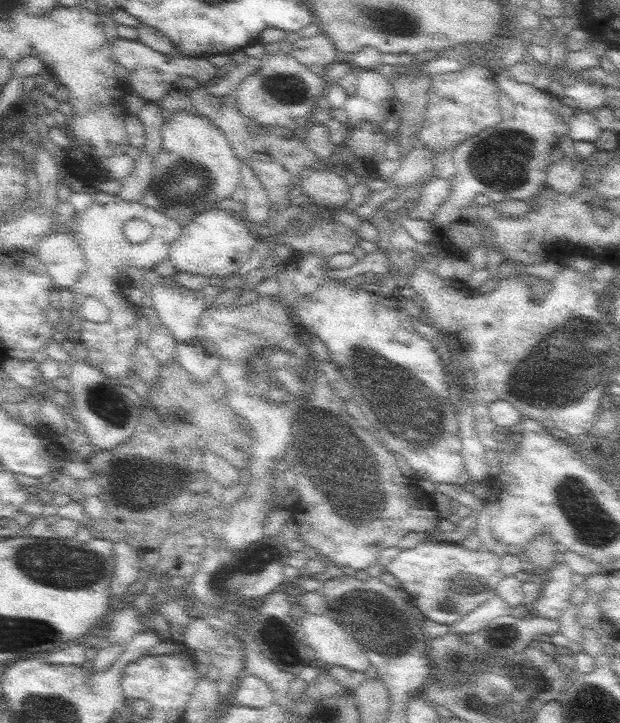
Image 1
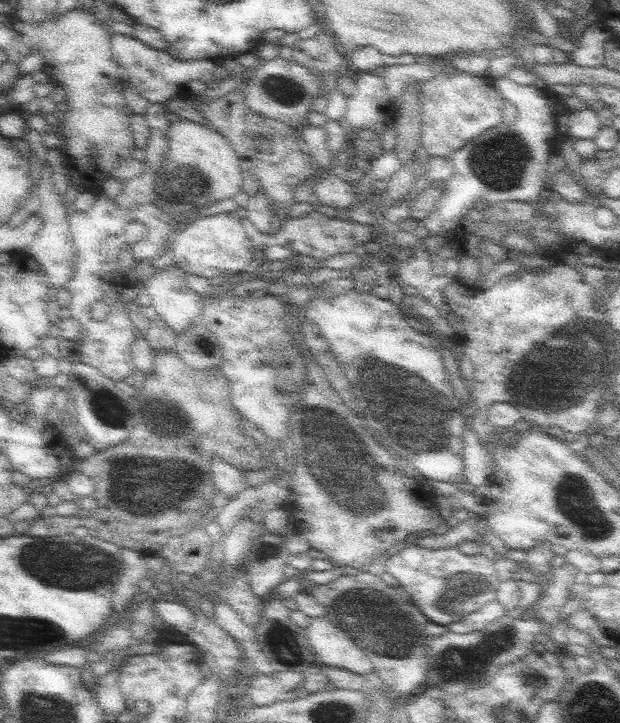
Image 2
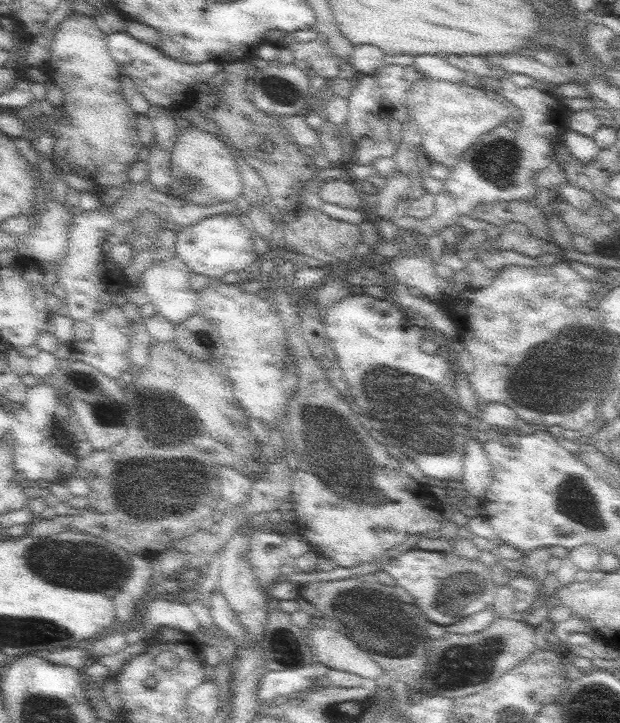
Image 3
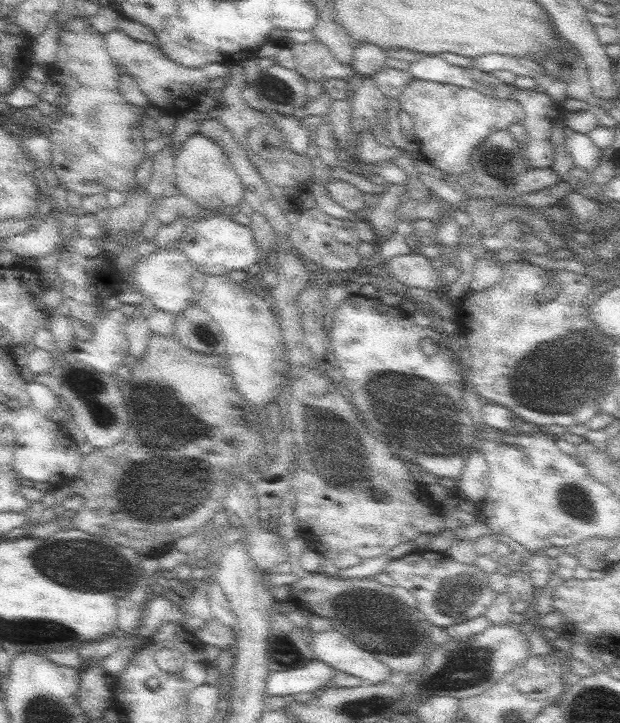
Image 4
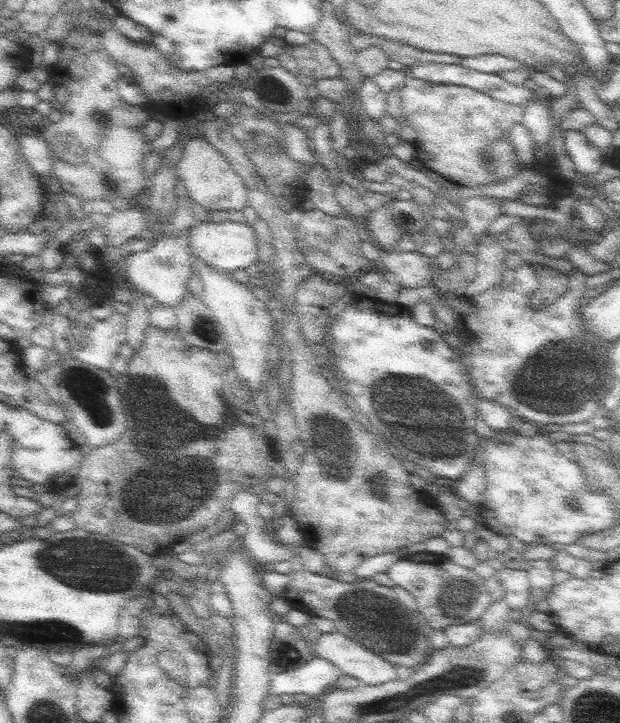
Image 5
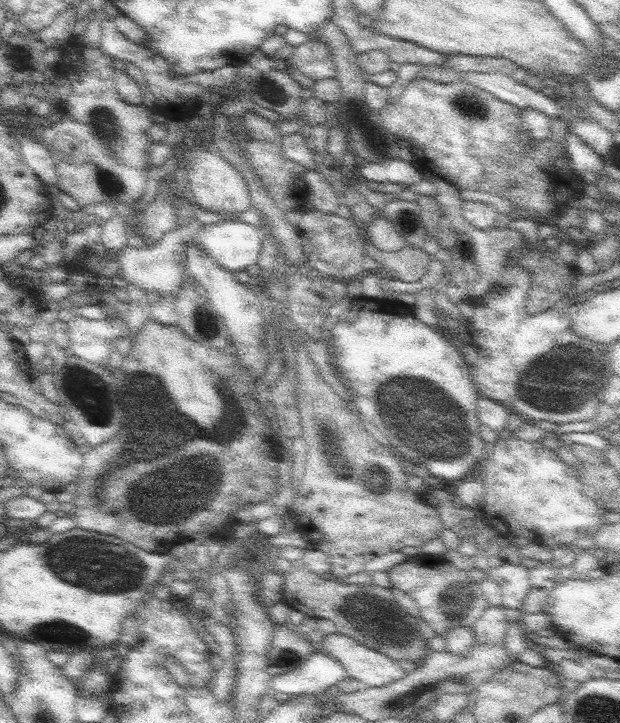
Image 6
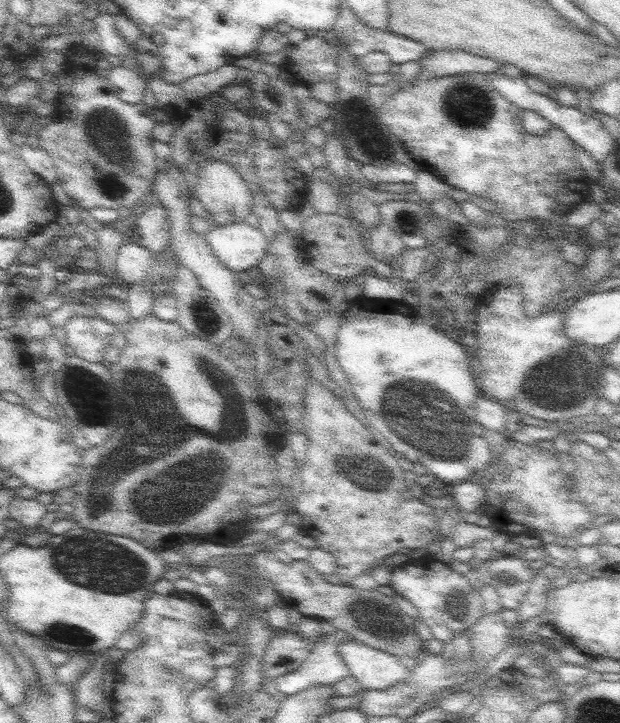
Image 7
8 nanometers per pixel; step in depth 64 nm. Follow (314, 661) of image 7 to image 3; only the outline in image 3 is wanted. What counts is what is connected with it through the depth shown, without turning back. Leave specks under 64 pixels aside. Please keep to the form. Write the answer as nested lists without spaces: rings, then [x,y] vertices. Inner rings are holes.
[[[321,662],[311,664],[309,668],[297,668],[297,670],[271,670],[265,672],[259,682],[257,682],[257,698],[259,698],[259,706],[271,704],[271,700],[281,698],[281,696],[291,696],[293,692],[301,692],[305,688],[309,688],[309,684],[319,678],[325,676],[327,668]]]

